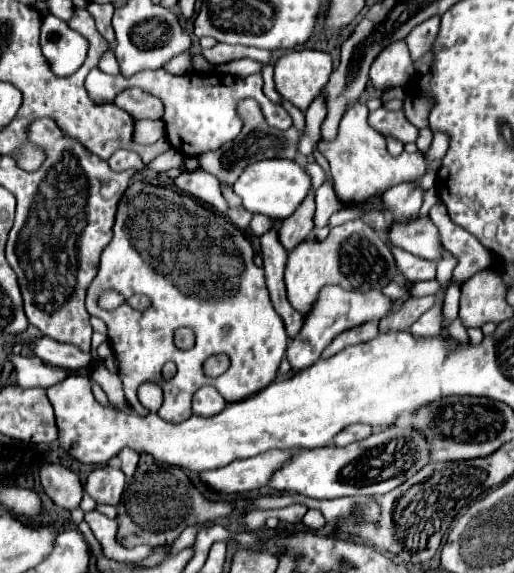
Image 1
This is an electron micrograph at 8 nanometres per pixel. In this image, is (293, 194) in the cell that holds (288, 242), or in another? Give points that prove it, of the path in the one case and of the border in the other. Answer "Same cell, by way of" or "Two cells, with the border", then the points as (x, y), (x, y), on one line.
Two cells, with the border (280, 221), (286, 219), (287, 217), (290, 217), (298, 209), (298, 206), (305, 200), (307, 193), (310, 191), (310, 188), (312, 188)

